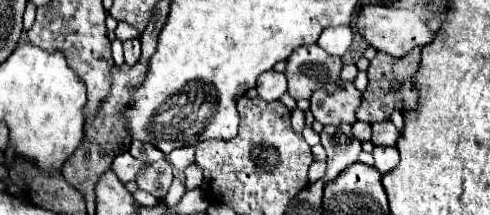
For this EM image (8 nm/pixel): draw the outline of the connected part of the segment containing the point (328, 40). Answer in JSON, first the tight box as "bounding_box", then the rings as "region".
{"bounding_box":[318,25,352,57],"region":[[[346,25],[330,27],[330,29],[322,31],[322,35],[318,39],[318,45],[324,47],[326,53],[336,55],[336,57],[342,57],[346,53],[346,49],[350,47],[350,43],[352,43],[352,29]]]}

